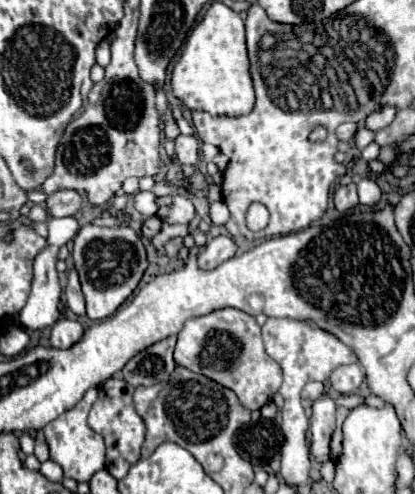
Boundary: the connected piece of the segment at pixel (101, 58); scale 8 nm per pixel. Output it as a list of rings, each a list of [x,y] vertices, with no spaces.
[[[100,41],[98,43],[98,49],[96,49],[96,63],[106,67],[110,63],[110,45],[108,41]]]

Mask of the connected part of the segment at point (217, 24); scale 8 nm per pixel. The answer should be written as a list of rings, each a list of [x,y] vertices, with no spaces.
[[[212,3],[202,23],[196,25],[196,29],[190,33],[186,47],[180,55],[180,61],[174,67],[172,73],[172,93],[192,111],[206,111],[210,115],[248,115],[254,109],[254,85],[250,77],[250,61],[246,51],[246,39],[244,39],[244,21],[236,11],[226,7],[224,3]]]

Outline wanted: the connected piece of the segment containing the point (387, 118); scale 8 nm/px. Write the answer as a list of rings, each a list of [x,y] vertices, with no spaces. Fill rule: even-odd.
[[[382,107],[382,109],[378,109],[378,111],[374,111],[374,113],[370,113],[368,115],[368,119],[366,119],[366,127],[370,129],[370,131],[378,131],[378,129],[384,129],[386,125],[390,125],[390,121],[394,119],[394,113],[396,113],[396,109],[394,107]]]

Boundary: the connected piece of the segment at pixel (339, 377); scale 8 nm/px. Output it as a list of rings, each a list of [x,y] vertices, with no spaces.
[[[344,365],[344,367],[338,367],[334,369],[332,377],[330,377],[330,383],[332,383],[332,389],[340,395],[350,395],[350,393],[356,393],[360,383],[364,379],[364,373],[362,373],[362,367],[360,365]]]

